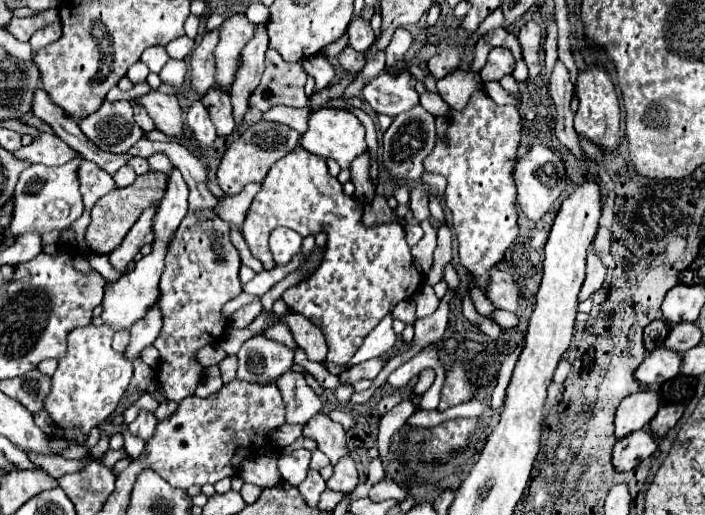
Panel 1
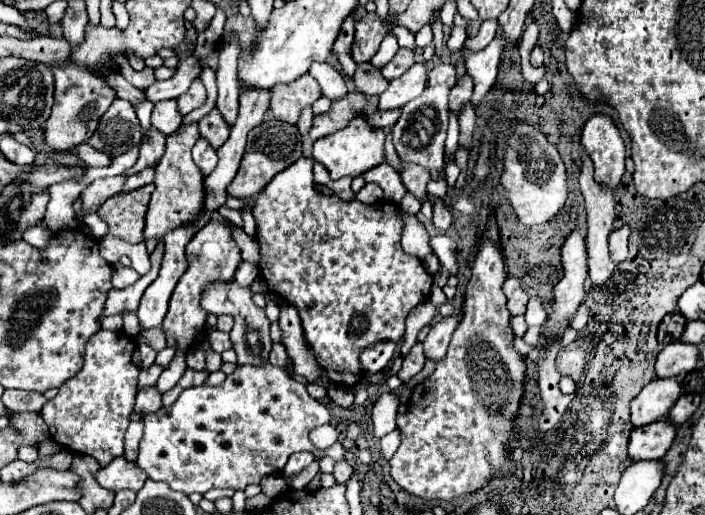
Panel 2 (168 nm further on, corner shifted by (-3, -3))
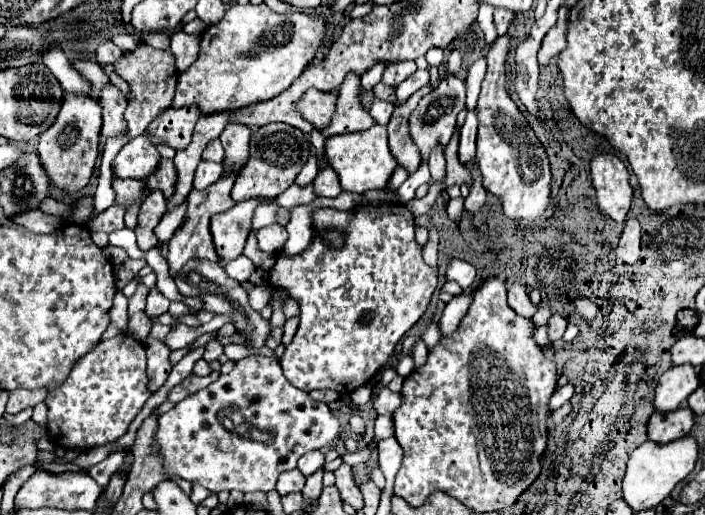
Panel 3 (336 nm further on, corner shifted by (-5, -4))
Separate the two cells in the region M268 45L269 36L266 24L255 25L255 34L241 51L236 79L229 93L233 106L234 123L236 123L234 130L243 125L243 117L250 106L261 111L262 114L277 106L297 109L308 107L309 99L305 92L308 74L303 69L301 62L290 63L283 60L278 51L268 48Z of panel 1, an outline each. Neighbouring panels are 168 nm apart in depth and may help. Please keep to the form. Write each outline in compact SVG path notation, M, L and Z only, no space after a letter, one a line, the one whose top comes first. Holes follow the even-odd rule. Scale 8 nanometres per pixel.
M266 24L255 25L255 34L241 51L236 79L229 93L233 106L234 123L236 123L234 130L243 125L243 117L250 107L248 100L260 84L266 66L268 45L269 36Z
M267 48L266 66L260 84L248 100L249 106L262 114L277 106L300 109L308 107L305 84L308 74L301 62L290 63L279 56L277 50Z

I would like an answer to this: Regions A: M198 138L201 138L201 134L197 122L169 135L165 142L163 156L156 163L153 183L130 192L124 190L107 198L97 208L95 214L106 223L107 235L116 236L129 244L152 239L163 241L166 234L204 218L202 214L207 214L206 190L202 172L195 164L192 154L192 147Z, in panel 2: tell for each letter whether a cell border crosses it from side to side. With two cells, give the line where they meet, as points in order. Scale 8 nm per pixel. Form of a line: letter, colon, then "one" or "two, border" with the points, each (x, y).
A: two, border (153, 183), (154, 189), (146, 206), (142, 225), (143, 240)

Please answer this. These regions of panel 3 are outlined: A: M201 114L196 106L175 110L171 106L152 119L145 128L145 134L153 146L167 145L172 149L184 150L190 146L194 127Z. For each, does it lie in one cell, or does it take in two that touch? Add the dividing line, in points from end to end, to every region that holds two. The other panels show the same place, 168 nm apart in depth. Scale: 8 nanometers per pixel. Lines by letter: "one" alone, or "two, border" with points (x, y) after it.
A: one

